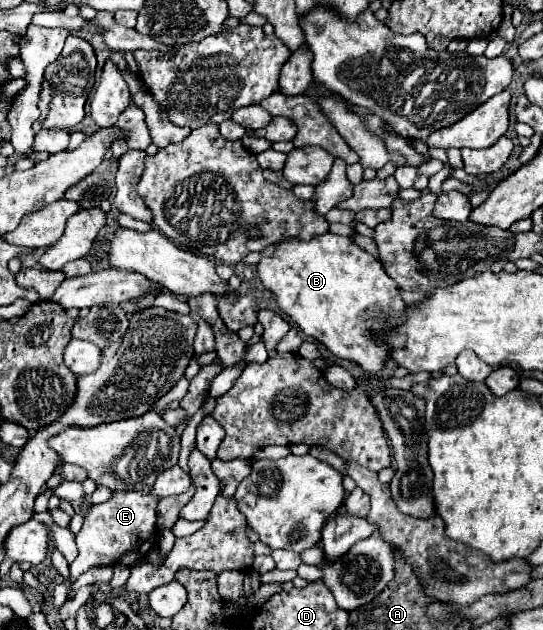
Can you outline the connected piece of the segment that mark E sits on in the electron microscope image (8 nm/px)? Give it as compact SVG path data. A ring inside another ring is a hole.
M143 486L143 490L127 490L127 492L113 492L113 496L103 504L91 504L83 518L83 528L75 536L75 542L79 546L77 560L69 566L69 580L65 580L61 586L49 586L47 592L51 594L51 602L55 608L59 608L67 598L67 588L71 582L75 582L83 572L87 572L91 566L135 566L143 562L151 550L151 546L157 544L159 528L157 528L157 504L159 496L155 496L153 486Z

